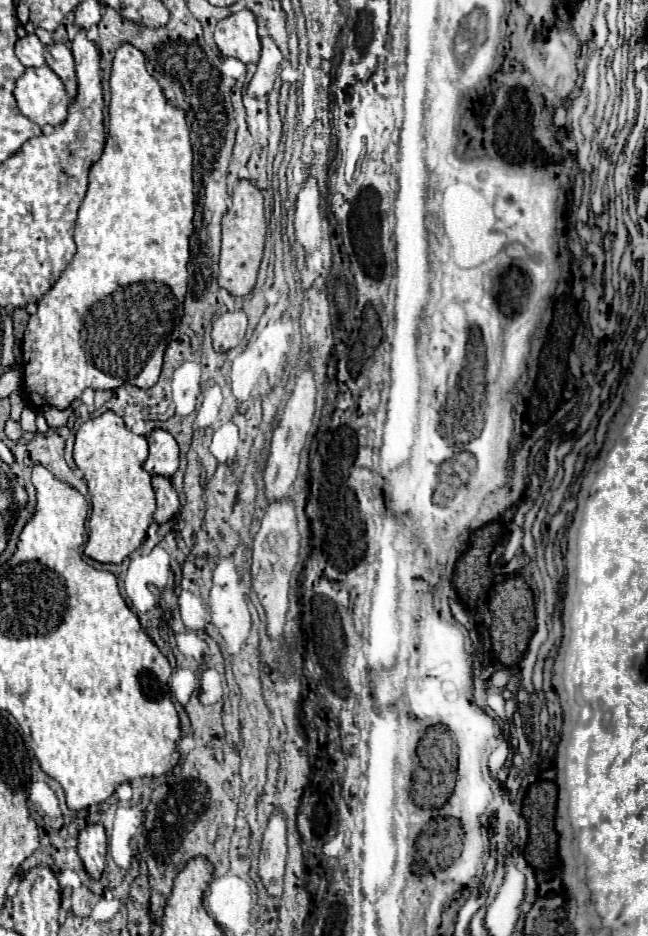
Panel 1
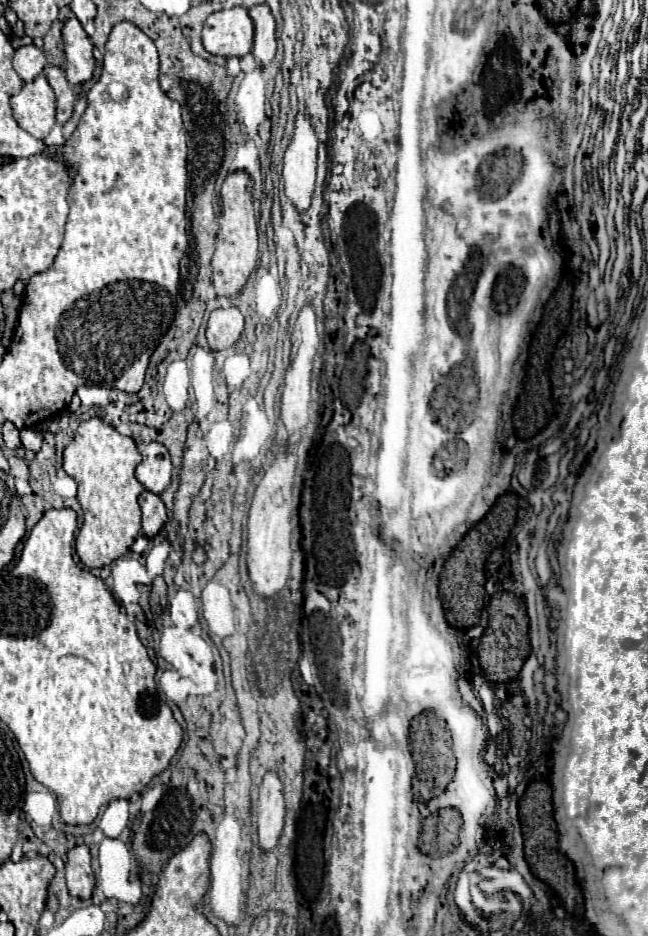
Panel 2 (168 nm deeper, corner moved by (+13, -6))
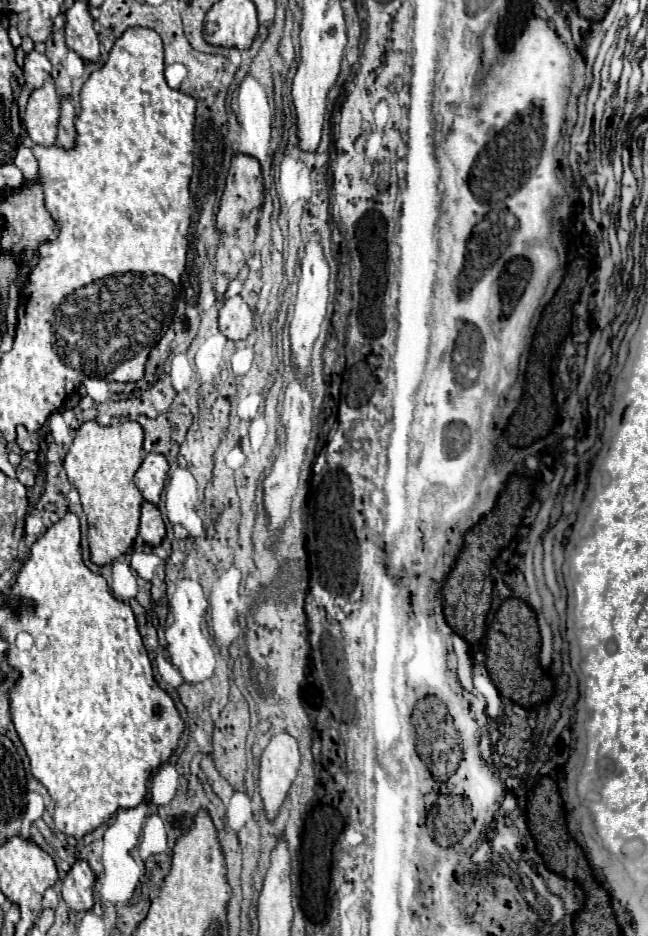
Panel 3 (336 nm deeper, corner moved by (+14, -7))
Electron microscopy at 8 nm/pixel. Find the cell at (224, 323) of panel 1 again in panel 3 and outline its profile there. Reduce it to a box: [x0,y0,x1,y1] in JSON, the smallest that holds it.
[220,295,254,339]

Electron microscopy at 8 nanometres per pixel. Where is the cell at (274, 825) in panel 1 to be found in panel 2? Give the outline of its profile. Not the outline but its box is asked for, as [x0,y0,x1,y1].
[257,772,285,852]

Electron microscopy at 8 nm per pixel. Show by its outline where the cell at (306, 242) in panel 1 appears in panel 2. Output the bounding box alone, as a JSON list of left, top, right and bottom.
[283,114,317,214]

